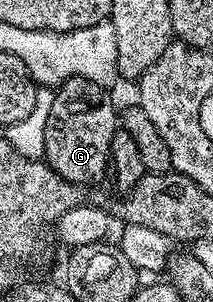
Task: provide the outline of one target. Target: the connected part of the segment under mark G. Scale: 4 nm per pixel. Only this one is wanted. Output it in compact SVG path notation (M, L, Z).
M85 77L66 79L52 93L43 160L62 179L81 187L105 180L108 171L110 139L114 139L118 128L118 109L116 113L108 93L105 86Z

